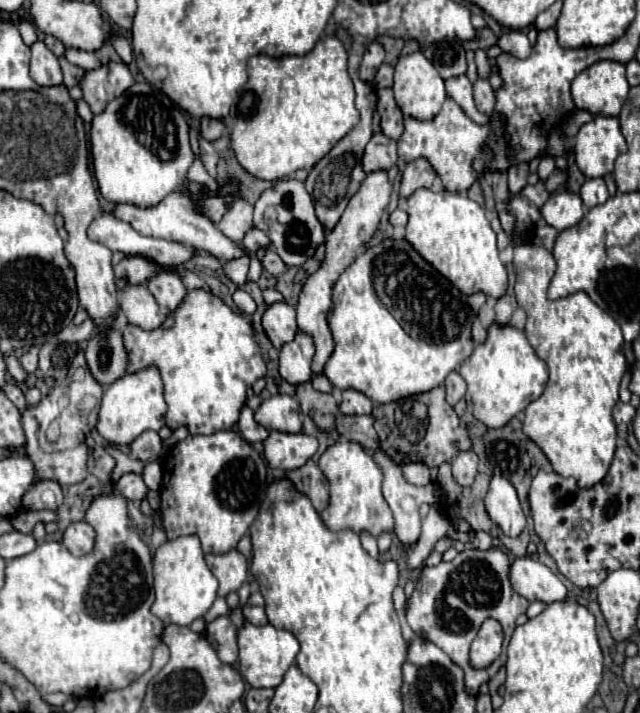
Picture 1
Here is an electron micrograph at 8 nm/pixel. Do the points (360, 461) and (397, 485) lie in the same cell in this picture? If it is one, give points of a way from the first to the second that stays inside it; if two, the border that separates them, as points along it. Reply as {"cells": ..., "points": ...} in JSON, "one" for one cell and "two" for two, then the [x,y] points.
{"cells":"two","points":[[371,453],[374,463],[378,465],[383,473],[382,493],[386,503],[390,506],[390,511],[392,511],[394,518],[393,534]]}

